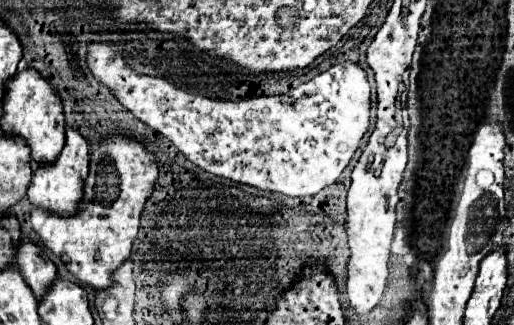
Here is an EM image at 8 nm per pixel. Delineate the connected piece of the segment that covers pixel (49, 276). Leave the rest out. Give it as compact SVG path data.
M21 238L21 248L17 248L17 268L37 298L41 298L57 278L55 264L31 238Z

